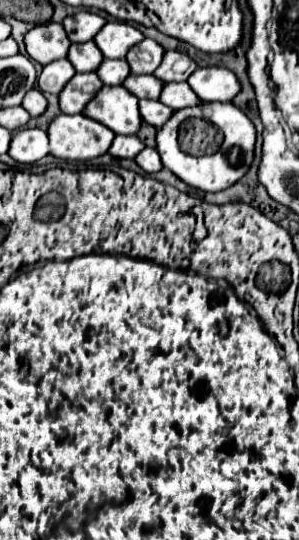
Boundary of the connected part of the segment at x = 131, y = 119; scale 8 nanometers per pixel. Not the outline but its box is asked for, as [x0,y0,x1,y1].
[84,86,142,134]

